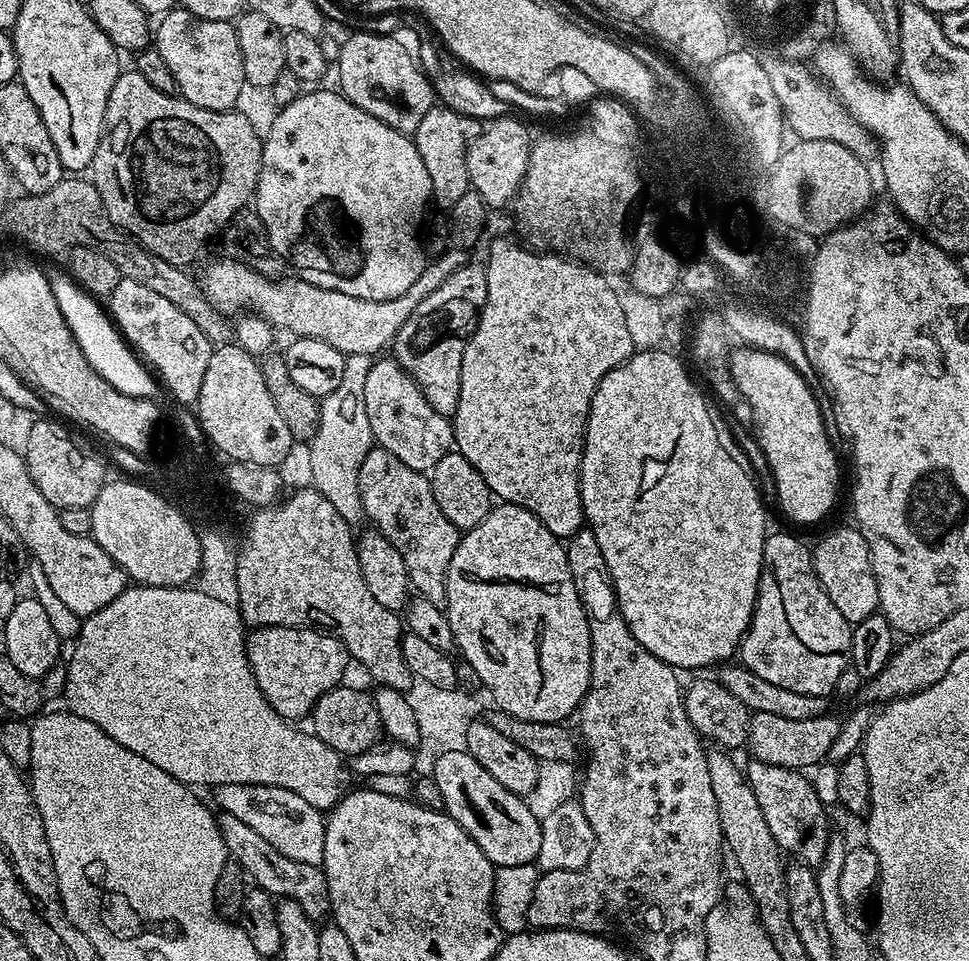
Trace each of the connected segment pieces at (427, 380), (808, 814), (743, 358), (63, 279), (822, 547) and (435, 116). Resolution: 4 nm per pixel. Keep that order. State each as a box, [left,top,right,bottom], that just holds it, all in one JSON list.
[[390,266,486,417],[744,759,830,866],[728,346,840,524],[47,267,162,399],[812,528,880,625],[414,106,481,210]]

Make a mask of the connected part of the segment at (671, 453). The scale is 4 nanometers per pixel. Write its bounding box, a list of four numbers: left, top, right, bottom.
[580,351,769,668]

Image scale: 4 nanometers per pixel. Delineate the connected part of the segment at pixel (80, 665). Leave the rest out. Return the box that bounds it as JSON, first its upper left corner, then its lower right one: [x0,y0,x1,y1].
[62,586,350,810]

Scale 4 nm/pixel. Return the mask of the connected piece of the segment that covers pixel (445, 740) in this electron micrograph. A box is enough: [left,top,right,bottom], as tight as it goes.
[406,681,496,756]

